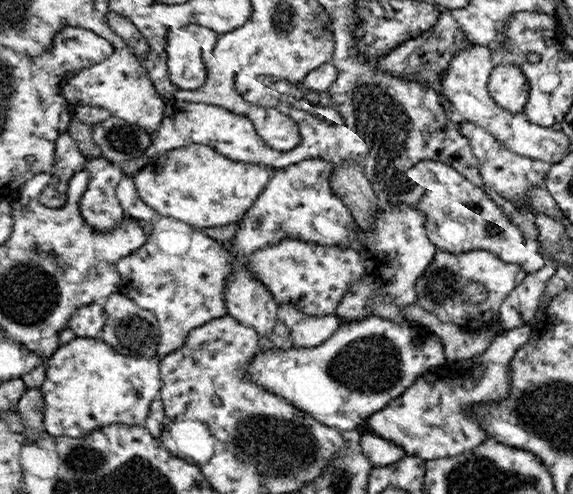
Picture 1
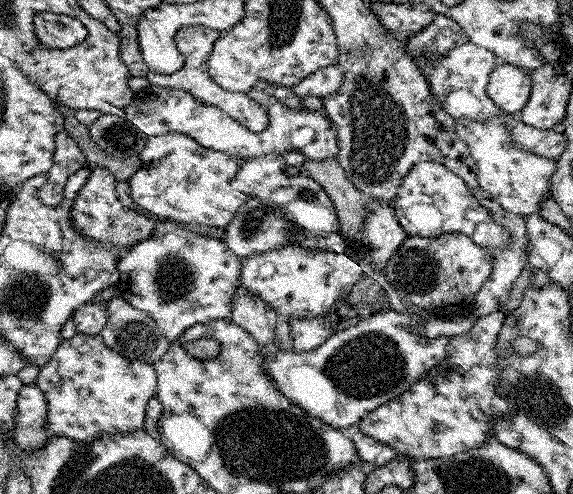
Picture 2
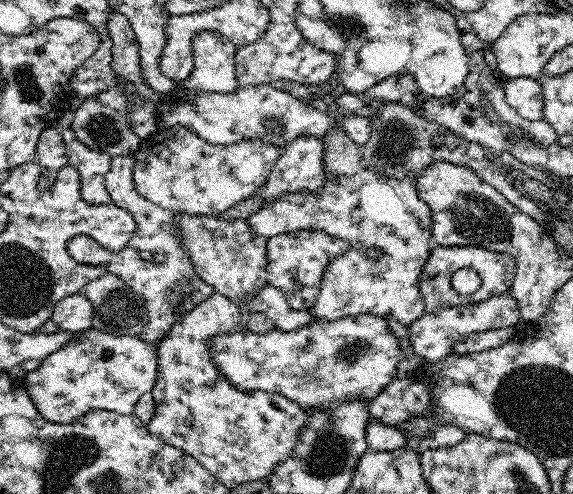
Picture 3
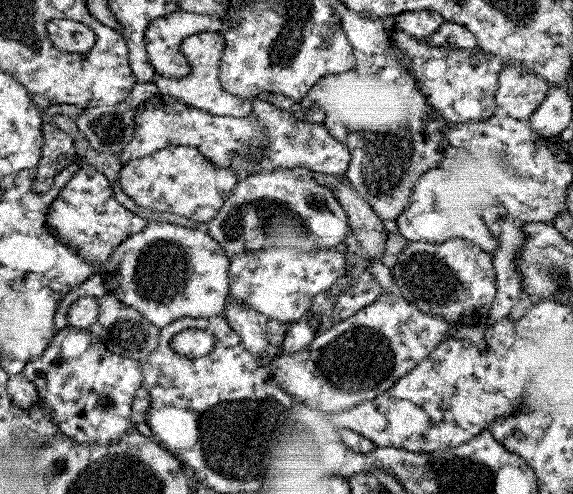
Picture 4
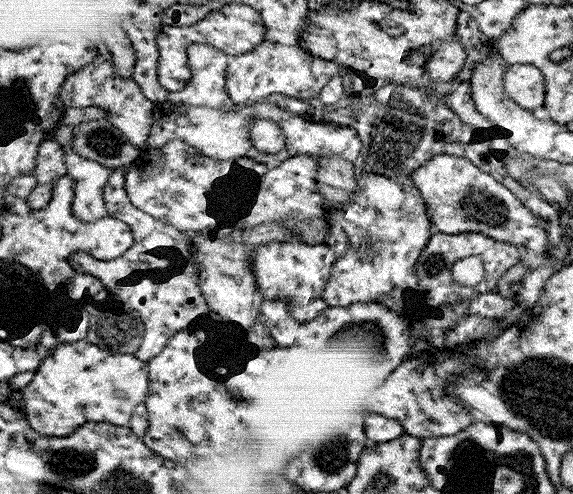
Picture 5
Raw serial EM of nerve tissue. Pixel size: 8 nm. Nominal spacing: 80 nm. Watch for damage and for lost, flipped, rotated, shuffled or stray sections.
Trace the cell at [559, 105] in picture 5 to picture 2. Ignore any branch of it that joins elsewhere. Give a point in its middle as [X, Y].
[548, 106]

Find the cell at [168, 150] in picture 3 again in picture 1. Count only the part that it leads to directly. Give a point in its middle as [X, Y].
[198, 185]

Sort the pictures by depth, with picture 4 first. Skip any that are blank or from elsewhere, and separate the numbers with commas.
4, 2, 1, 5, 3

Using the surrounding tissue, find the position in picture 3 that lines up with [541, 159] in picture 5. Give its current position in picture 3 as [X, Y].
[538, 171]

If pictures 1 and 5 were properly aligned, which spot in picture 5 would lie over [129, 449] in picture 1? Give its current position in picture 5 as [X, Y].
[114, 453]

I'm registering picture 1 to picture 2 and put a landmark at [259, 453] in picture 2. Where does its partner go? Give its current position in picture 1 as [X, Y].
[260, 454]

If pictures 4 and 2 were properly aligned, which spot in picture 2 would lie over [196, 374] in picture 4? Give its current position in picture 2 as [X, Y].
[207, 381]

